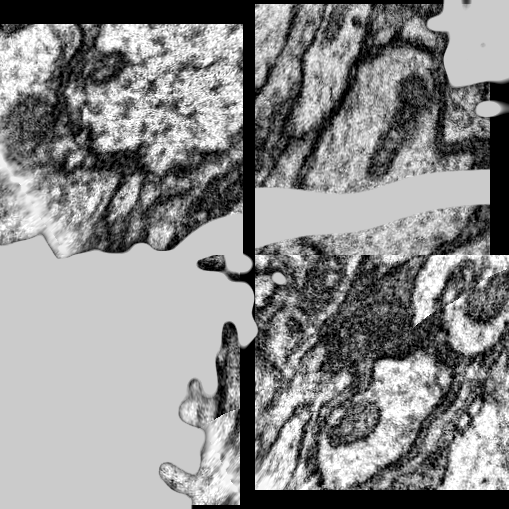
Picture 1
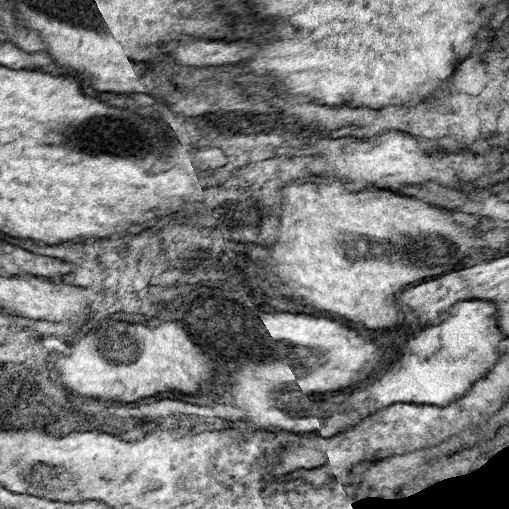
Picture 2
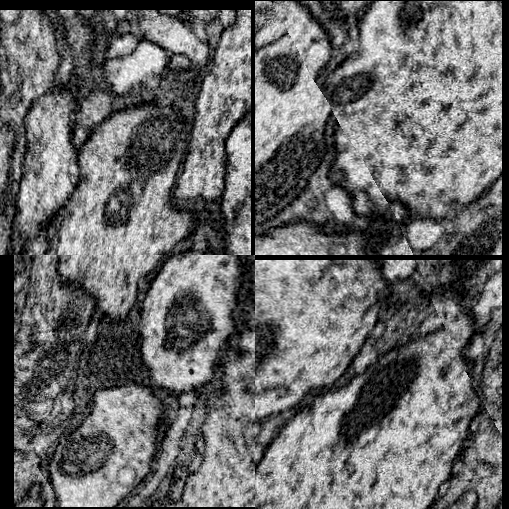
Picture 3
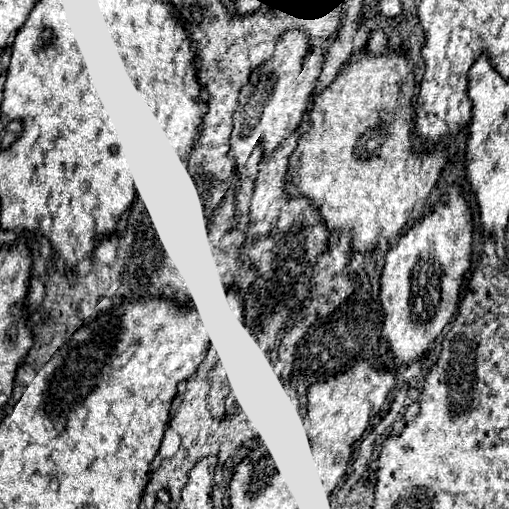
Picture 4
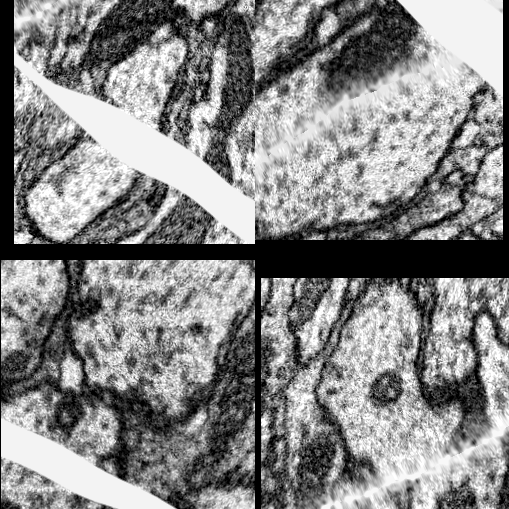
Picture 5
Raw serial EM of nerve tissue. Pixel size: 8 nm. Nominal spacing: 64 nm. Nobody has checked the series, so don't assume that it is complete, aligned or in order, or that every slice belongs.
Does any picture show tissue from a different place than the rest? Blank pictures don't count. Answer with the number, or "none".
none

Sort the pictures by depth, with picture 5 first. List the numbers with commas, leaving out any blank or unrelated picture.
5, 4, 1, 2, 3

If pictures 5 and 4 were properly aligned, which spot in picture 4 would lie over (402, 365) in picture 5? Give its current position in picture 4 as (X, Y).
(394, 109)

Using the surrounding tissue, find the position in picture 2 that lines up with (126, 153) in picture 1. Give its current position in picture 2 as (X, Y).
(291, 25)

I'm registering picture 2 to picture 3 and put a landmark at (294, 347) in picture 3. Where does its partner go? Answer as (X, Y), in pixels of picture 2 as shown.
(101, 39)

